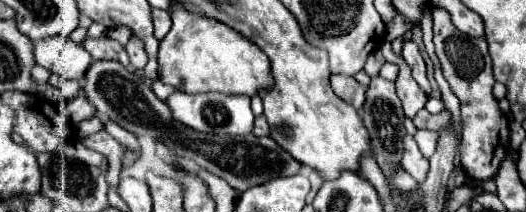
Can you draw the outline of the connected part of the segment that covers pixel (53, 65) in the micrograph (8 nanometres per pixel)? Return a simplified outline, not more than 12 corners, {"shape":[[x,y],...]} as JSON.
{"shape":[[69,38],[33,42],[35,62],[81,80],[93,58]]}

